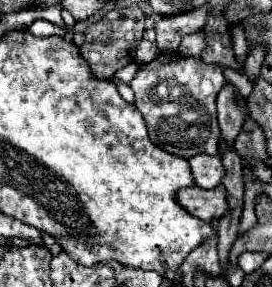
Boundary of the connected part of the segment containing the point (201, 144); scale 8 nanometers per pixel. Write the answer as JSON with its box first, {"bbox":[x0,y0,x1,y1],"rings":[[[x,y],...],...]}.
{"bbox":[130,54,226,158],"rings":[[[158,54],[152,62],[142,64],[130,82],[136,102],[142,112],[150,140],[162,150],[180,158],[194,154],[218,154],[220,128],[216,122],[216,96],[226,78],[220,66],[204,64],[202,58]]]}

